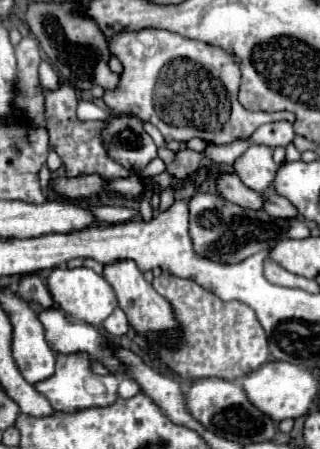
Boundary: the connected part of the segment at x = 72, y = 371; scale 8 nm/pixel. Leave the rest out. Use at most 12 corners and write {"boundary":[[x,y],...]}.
{"boundary":[[57,353],[37,383],[55,411],[117,401],[117,377],[95,375],[89,357]]}

